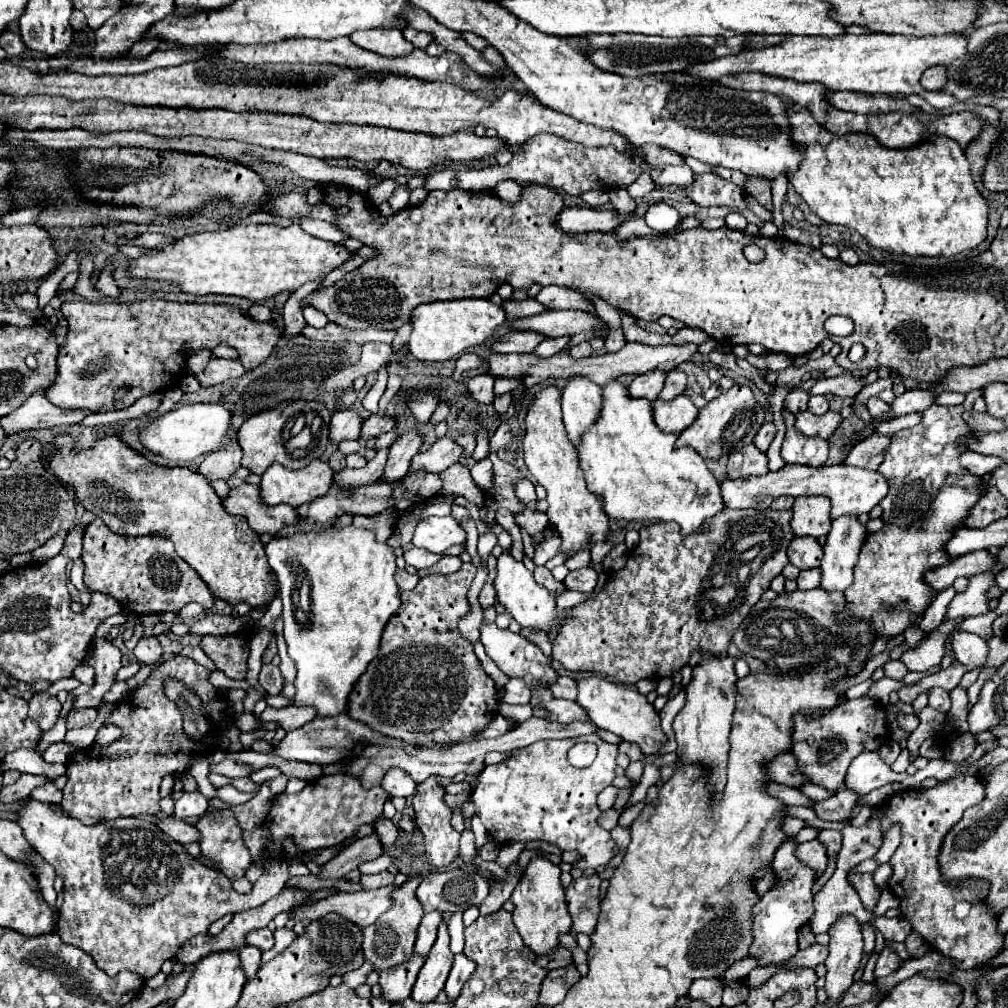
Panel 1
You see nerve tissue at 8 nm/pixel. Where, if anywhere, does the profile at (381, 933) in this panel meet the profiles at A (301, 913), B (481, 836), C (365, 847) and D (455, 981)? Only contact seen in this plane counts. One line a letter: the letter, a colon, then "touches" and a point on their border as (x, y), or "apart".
A: touches (384, 911)
B: apart
C: apart
D: apart

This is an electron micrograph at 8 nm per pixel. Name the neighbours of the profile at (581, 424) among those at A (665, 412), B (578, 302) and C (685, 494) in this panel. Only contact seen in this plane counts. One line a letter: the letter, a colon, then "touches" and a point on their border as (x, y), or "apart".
A: apart
B: apart
C: touches (594, 419)

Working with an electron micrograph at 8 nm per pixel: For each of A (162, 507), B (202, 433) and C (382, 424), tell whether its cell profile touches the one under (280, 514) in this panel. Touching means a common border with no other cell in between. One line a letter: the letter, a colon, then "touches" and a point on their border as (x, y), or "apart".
A: touches (241, 517)
B: apart
C: apart

